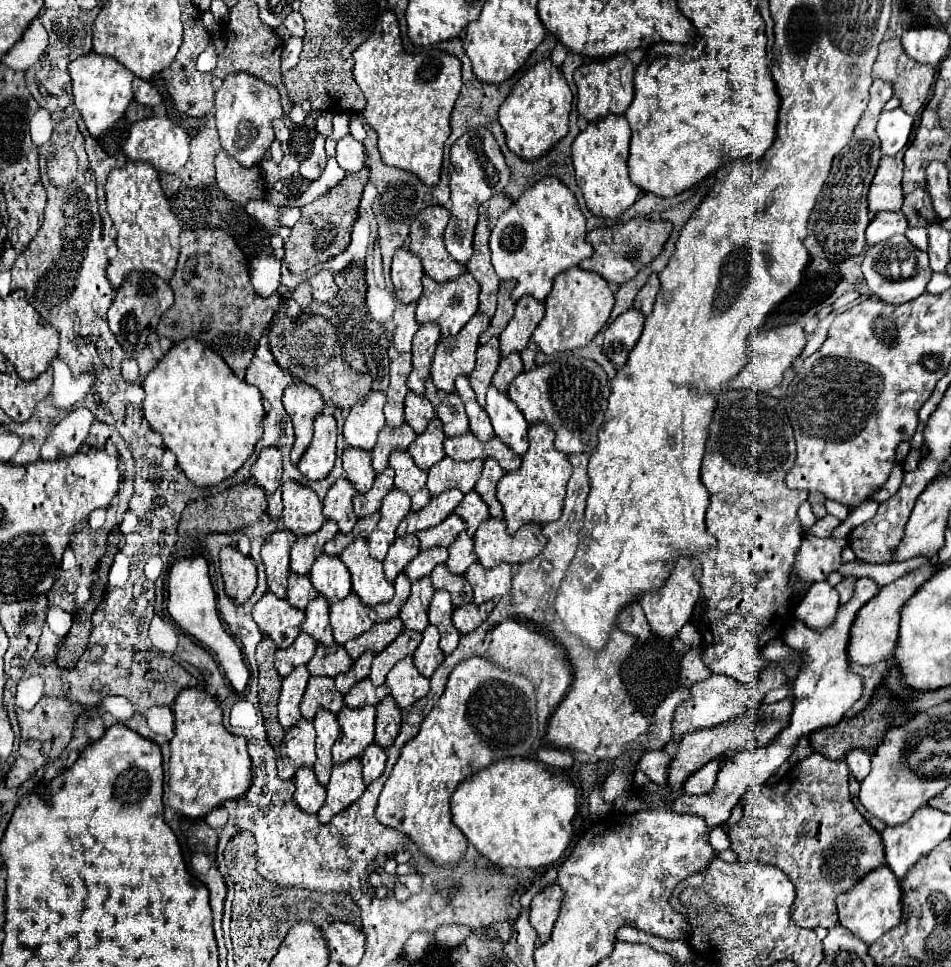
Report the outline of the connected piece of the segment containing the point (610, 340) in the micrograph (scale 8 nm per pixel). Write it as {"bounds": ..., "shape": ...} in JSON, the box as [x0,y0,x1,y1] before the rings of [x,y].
{"bounds":[604,309,644,367],"shape":[[[628,309],[616,317],[604,331],[604,355],[616,365],[622,367],[628,359],[628,353],[634,349],[638,337],[644,329],[644,315],[636,309]]]}

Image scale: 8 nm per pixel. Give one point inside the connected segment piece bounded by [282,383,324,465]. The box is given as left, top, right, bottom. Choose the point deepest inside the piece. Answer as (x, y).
(303, 403)

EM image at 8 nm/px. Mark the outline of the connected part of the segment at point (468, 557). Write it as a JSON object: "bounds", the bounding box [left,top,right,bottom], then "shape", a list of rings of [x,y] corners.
{"bounds":[446,531,476,575],"shape":[[[462,531],[458,535],[458,539],[448,547],[448,561],[446,567],[450,573],[454,575],[464,575],[468,571],[468,567],[472,563],[476,563],[476,553],[474,553],[474,543],[472,539],[466,535],[466,531]]]}

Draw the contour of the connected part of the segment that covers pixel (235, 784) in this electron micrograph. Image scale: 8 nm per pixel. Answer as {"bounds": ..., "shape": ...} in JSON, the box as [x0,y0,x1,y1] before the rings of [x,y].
{"bounds":[168,689,252,817],"shape":[[[186,689],[180,691],[178,699],[172,705],[172,711],[176,715],[174,723],[174,739],[170,741],[170,779],[168,779],[168,805],[186,815],[186,817],[204,817],[212,809],[220,807],[228,799],[242,797],[250,785],[252,785],[252,761],[248,755],[248,745],[244,737],[236,737],[222,725],[222,709],[216,703],[214,697],[210,697],[206,691],[200,689]]]}

